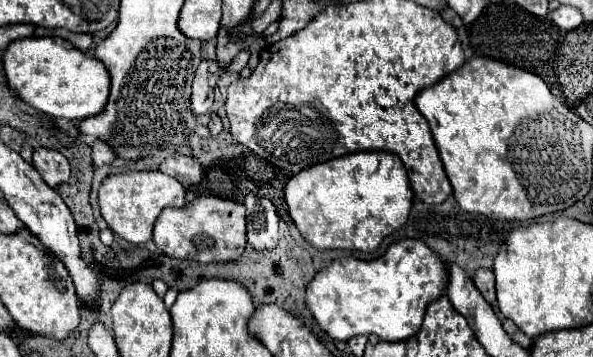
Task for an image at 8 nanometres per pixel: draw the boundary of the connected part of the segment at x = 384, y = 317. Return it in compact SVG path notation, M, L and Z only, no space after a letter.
M403 239L373 261L335 259L307 285L307 307L333 339L349 341L357 335L379 335L385 341L405 341L419 331L427 305L445 295L445 287L447 263L423 241Z

